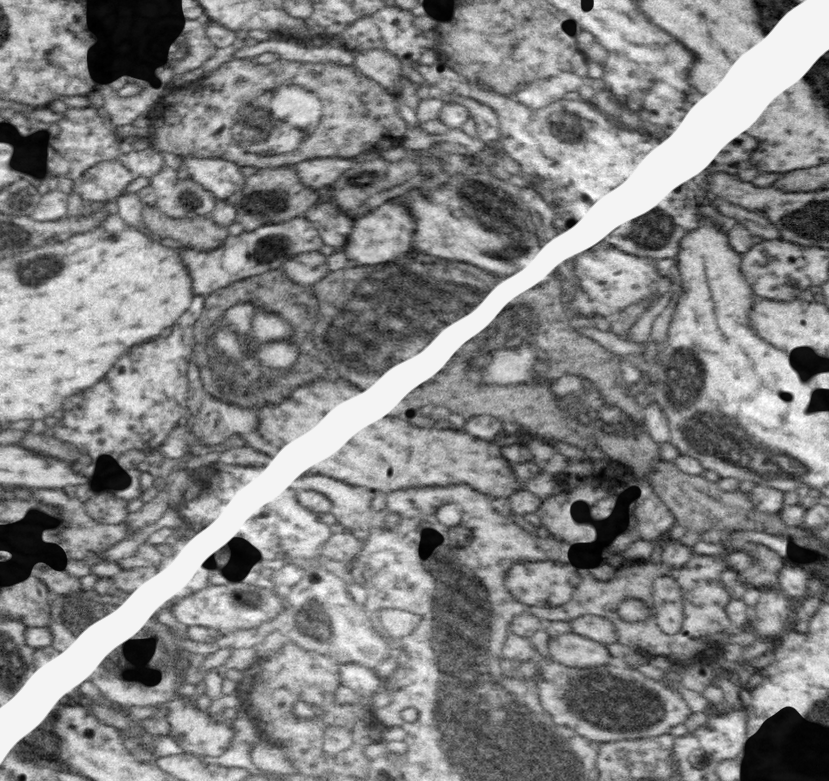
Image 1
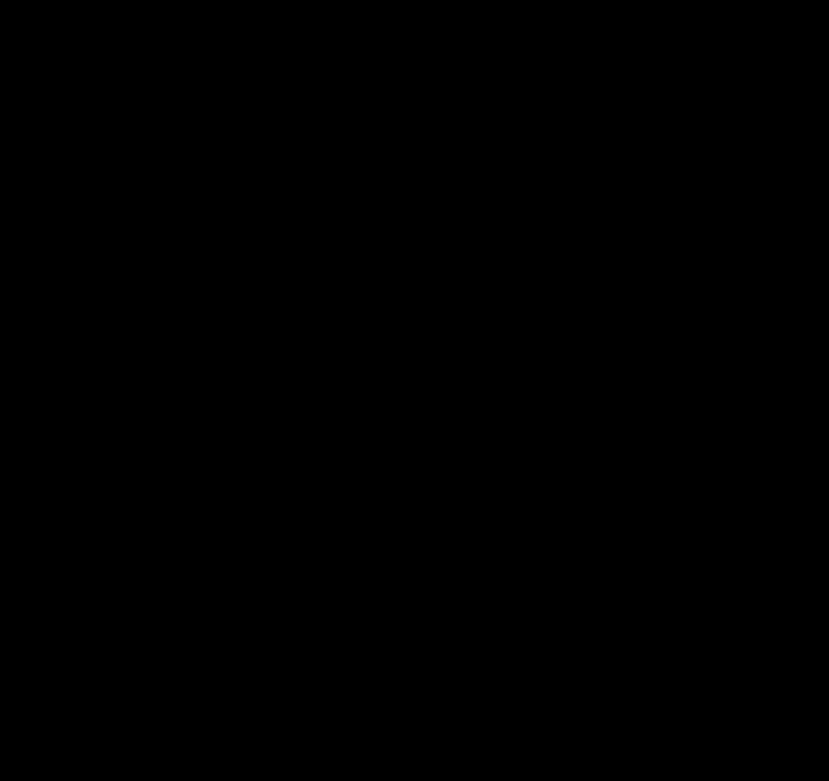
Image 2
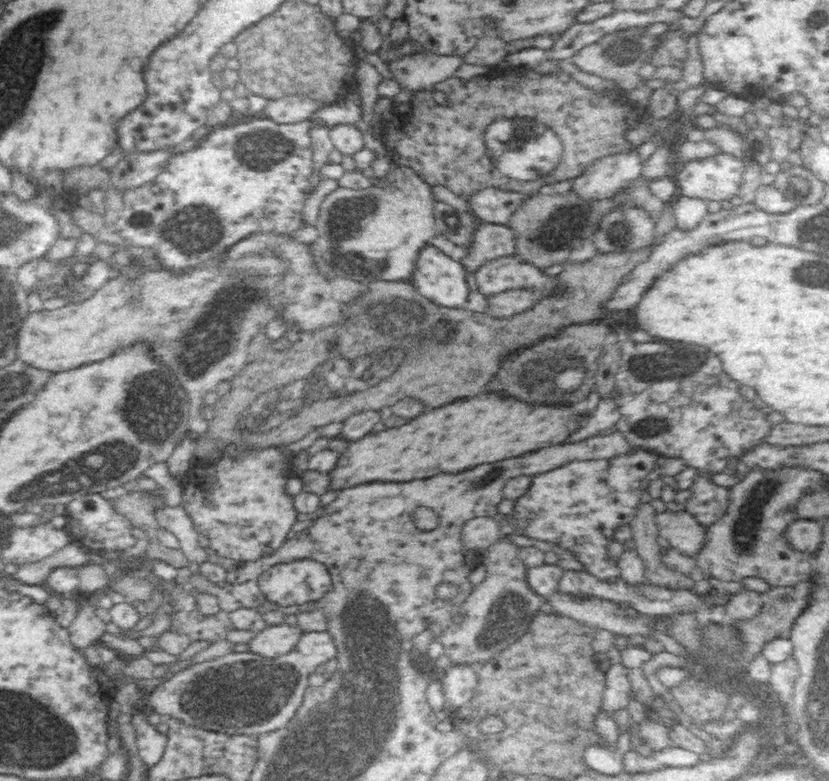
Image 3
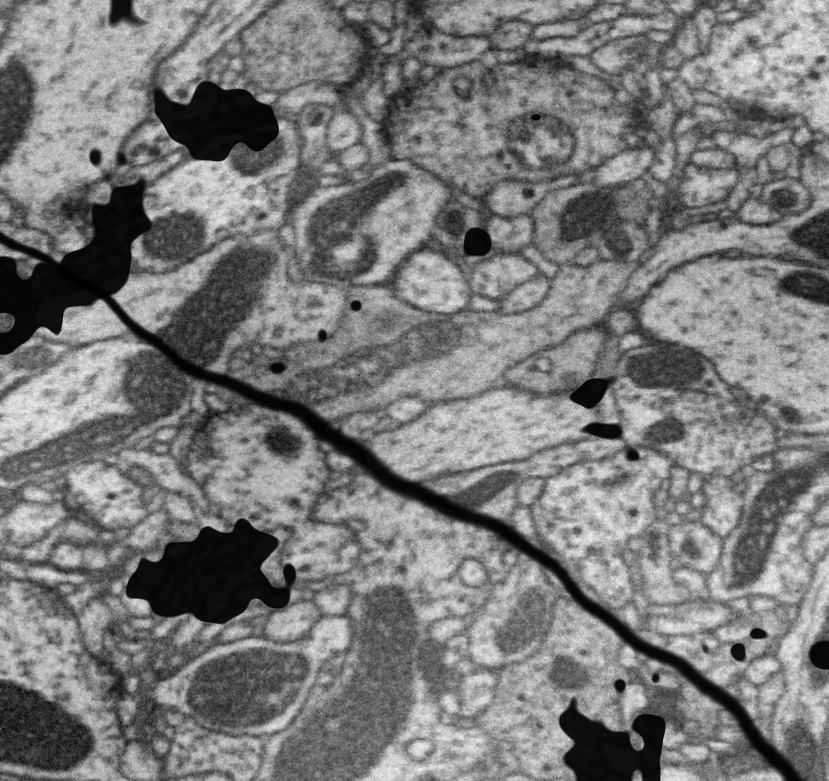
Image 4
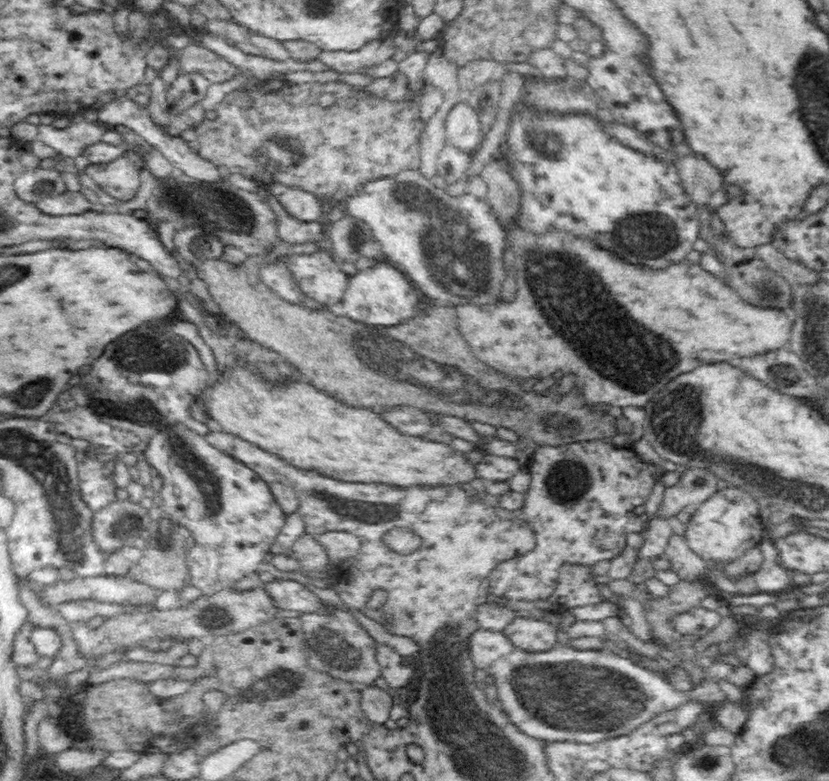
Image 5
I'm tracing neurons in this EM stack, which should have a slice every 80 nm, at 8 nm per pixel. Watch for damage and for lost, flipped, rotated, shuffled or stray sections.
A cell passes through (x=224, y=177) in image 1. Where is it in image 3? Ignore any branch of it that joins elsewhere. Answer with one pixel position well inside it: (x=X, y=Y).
(x=610, y=174)

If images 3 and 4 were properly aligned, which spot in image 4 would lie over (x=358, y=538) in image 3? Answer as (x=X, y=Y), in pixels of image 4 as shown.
(x=389, y=502)

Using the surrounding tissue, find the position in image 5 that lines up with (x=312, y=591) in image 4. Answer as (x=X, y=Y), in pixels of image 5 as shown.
(x=525, y=612)

